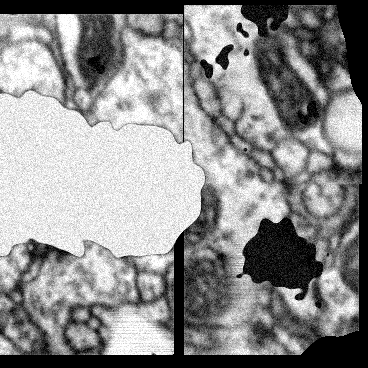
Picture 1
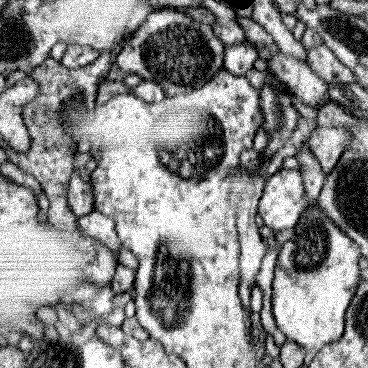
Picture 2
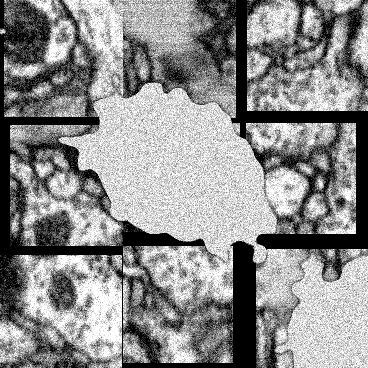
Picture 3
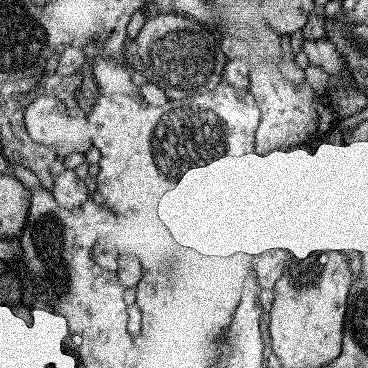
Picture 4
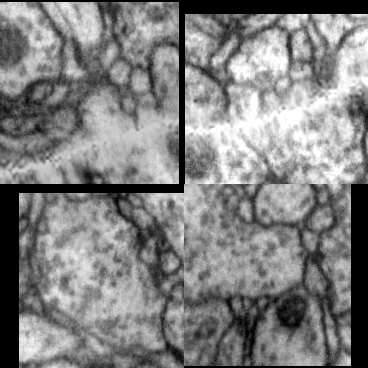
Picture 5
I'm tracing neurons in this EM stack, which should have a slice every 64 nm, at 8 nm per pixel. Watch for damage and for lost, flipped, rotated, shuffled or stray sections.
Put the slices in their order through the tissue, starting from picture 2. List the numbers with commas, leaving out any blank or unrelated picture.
2, 4, 1, 3, 5

